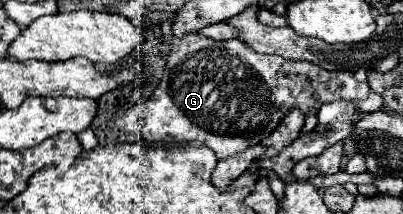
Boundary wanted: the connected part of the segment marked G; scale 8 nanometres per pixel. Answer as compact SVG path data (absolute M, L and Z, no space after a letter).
M165 21L161 25L161 33L163 41L169 45L163 79L159 81L153 95L145 103L135 105L125 119L127 129L139 133L149 143L201 143L213 149L217 159L225 159L261 143L261 139L267 137L277 125L277 109L285 113L297 107L307 115L309 111L315 113L323 103L337 100L362 101L369 93L368 83L357 81L349 71L325 71L323 67L317 67L309 61L289 61L279 55L261 55L239 39L213 41L199 33L175 37L172 21Z

